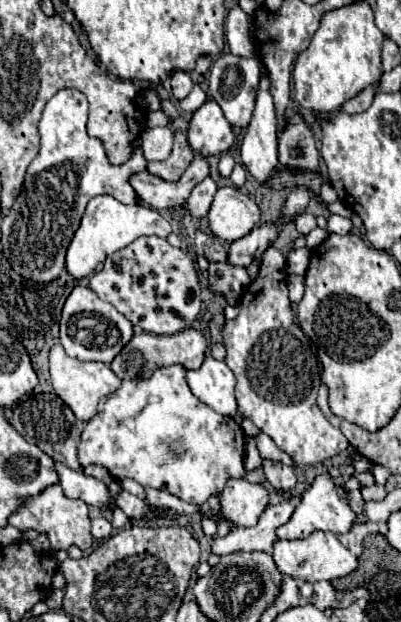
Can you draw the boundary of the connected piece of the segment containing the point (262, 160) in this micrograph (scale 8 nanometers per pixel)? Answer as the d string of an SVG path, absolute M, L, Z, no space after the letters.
M260 62L260 84L258 84L258 94L256 94L256 108L254 108L250 126L246 130L246 136L242 140L240 154L242 154L242 162L244 162L246 170L260 184L264 184L270 178L270 172L278 166L278 124L276 124L274 102L272 102L272 94L270 94L270 78L268 78L268 72L262 62Z

